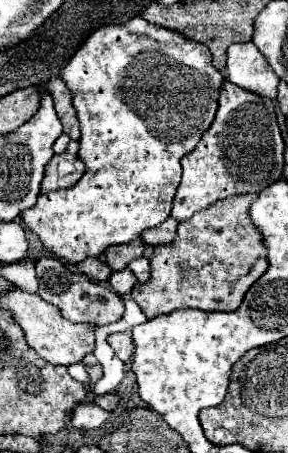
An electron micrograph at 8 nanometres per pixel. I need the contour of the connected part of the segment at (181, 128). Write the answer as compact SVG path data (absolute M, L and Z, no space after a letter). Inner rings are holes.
M133 17L123 25L103 25L99 27L95 33L89 35L89 39L79 47L79 51L73 55L73 59L67 63L67 67L61 71L61 79L67 83L69 91L73 93L73 107L77 111L77 119L79 119L79 129L81 129L81 151L79 157L85 163L87 171L85 175L69 189L65 191L51 191L51 193L43 193L39 195L39 201L35 203L35 207L27 209L21 217L23 221L29 225L29 229L39 235L43 247L59 257L65 257L69 263L79 263L87 257L97 257L101 255L109 245L119 245L119 243L127 243L133 241L135 237L139 237L145 229L157 227L159 223L163 223L169 213L171 213L171 201L175 197L177 185L181 181L181 157L191 153L195 149L195 145L199 143L201 135L209 129L209 125L213 123L213 117L217 113L217 99L219 99L219 91L221 85L225 81L225 75L221 71L217 71L211 65L211 51L203 45L203 43L195 43L185 39L179 33L173 33L169 29L163 29L159 25L153 25L149 21L145 21L143 17ZM125 81L129 81L129 103L125 101L125 93L123 93L123 85Z

